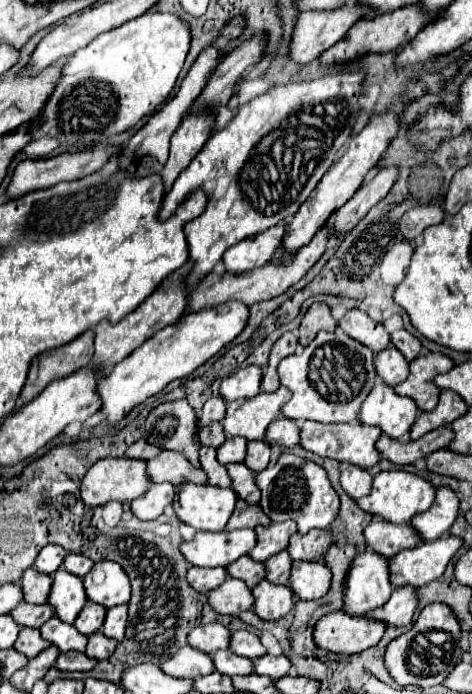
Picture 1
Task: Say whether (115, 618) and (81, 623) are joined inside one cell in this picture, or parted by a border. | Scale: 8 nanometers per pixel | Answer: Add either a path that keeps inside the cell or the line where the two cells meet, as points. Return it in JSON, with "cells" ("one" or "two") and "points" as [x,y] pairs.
{"cells":"two","points":[[101,631],[107,610]]}

